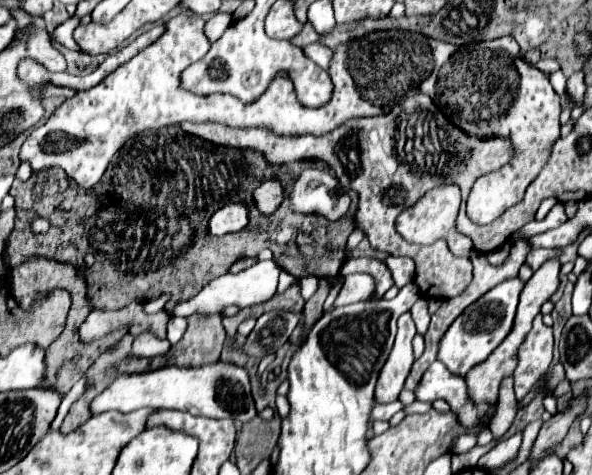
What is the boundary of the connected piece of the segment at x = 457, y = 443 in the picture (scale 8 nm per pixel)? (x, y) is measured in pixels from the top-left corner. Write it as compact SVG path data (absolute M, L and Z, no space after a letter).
M459 433L457 437L455 437L455 441L453 441L453 445L451 445L451 451L455 453L455 451L459 451L459 453L465 453L465 451L469 451L471 447L475 447L477 445L477 439L475 439L475 435L467 435L467 433Z

